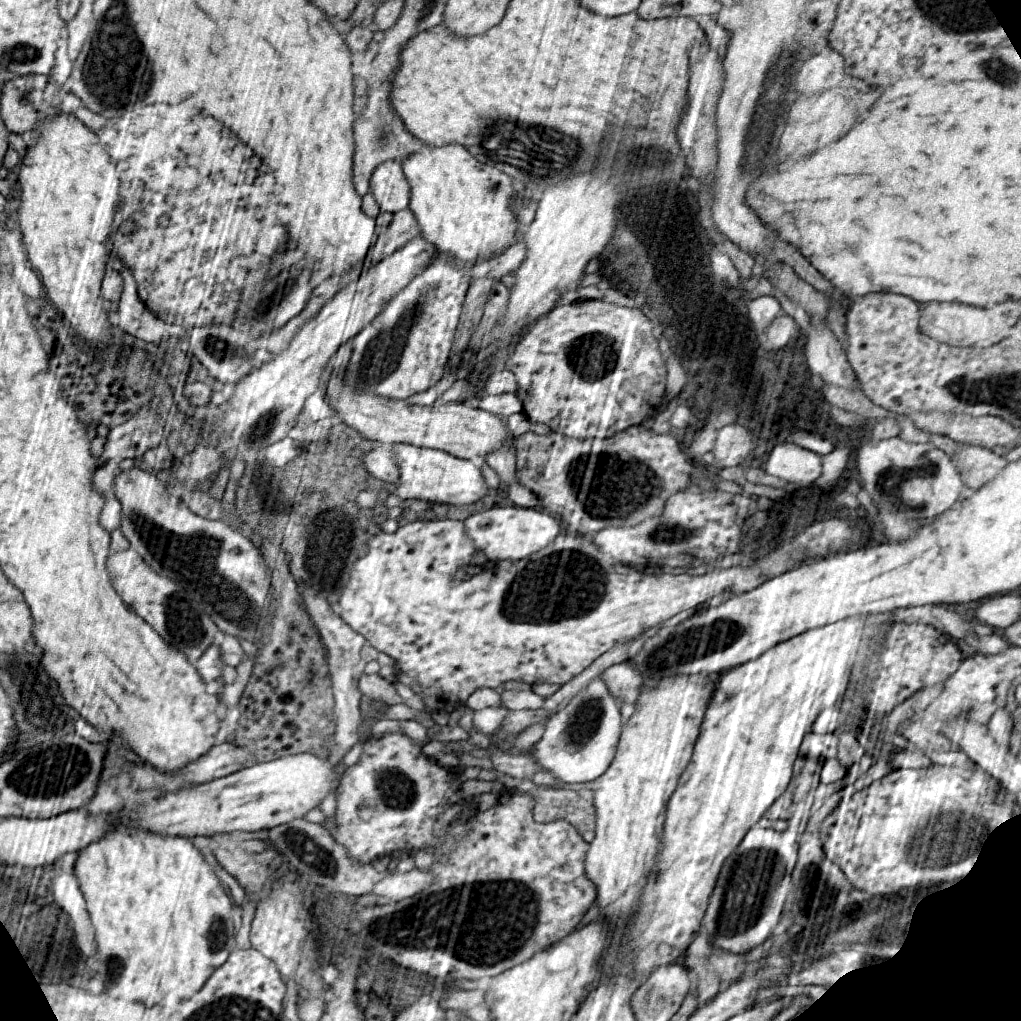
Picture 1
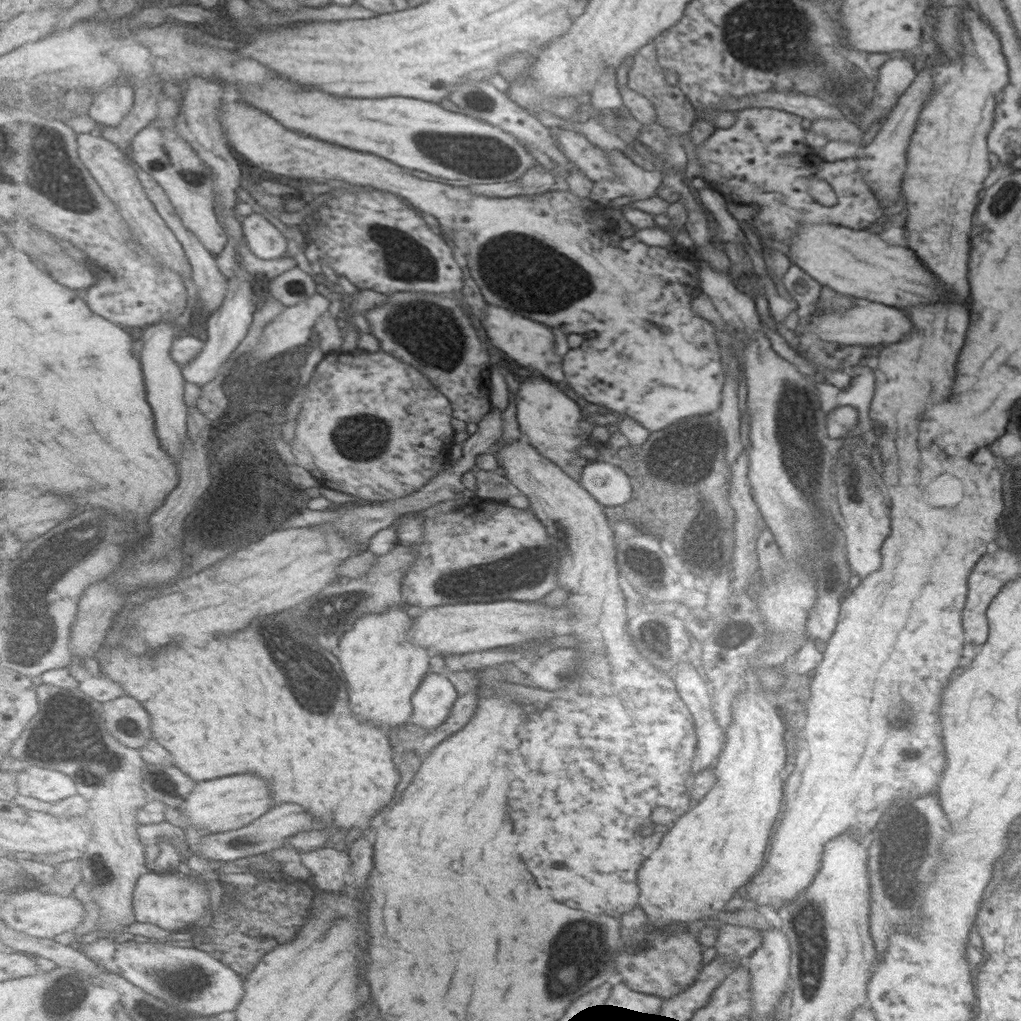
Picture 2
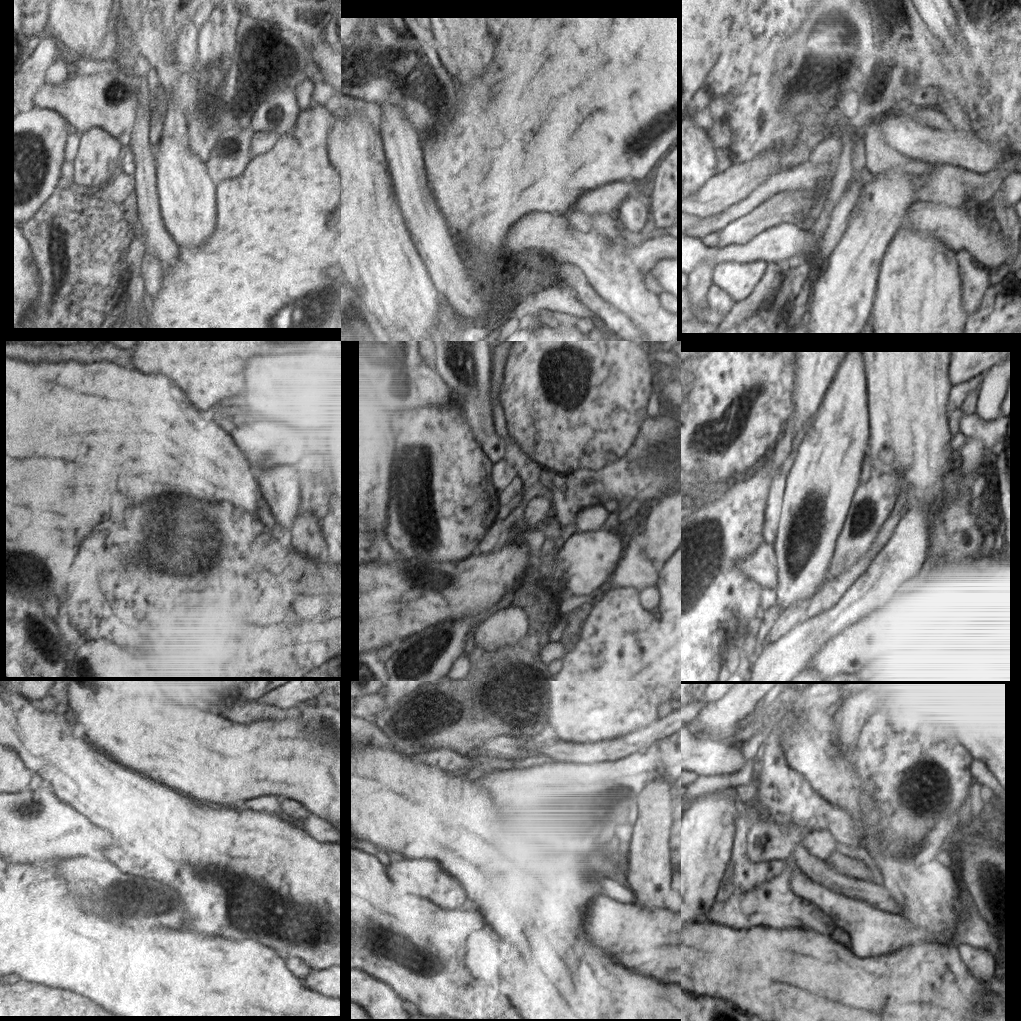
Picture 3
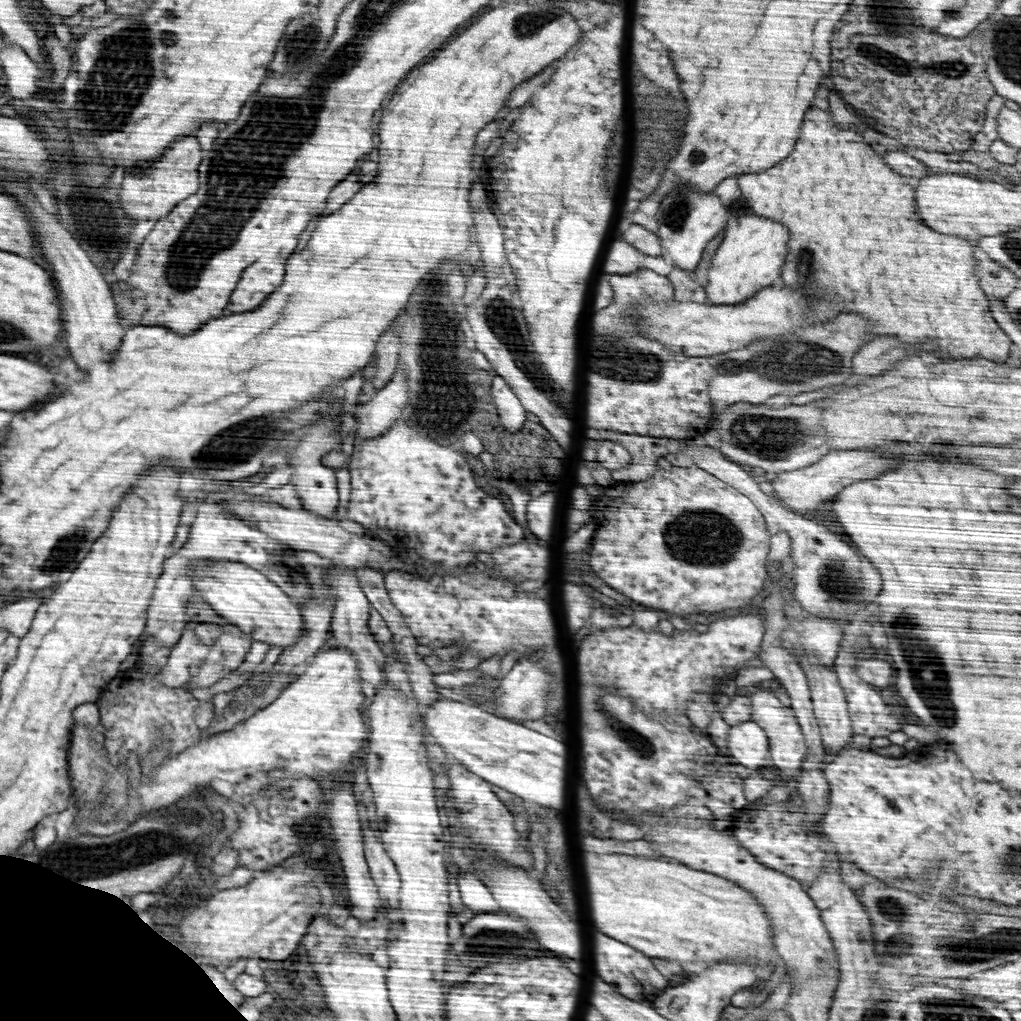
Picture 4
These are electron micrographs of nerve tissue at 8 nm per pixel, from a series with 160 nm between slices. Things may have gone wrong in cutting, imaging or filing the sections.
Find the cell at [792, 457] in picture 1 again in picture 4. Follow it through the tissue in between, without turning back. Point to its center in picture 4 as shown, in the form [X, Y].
[746, 745]

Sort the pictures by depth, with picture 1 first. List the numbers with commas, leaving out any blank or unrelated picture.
1, 2, 3, 4

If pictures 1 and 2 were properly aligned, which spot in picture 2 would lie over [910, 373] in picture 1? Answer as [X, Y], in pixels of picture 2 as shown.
[124, 241]

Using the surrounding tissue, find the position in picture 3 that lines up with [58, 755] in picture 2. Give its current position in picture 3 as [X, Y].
[246, 61]

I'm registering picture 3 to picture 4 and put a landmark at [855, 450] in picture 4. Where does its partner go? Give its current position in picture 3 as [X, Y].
[427, 260]

